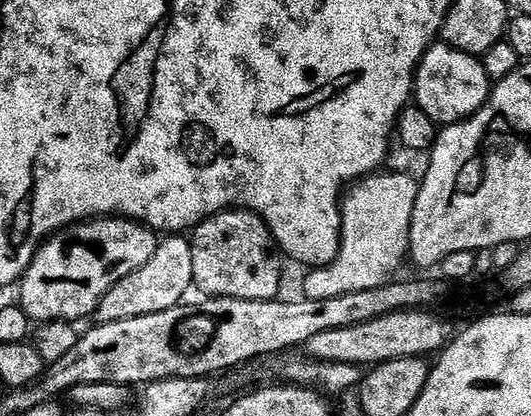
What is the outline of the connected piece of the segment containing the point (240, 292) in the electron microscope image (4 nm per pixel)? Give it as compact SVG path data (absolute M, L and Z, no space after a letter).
M234 207L207 217L192 230L191 242L194 253L193 284L209 296L206 298L271 301L280 294L277 292L281 289L282 258L269 236L269 226L256 213Z

